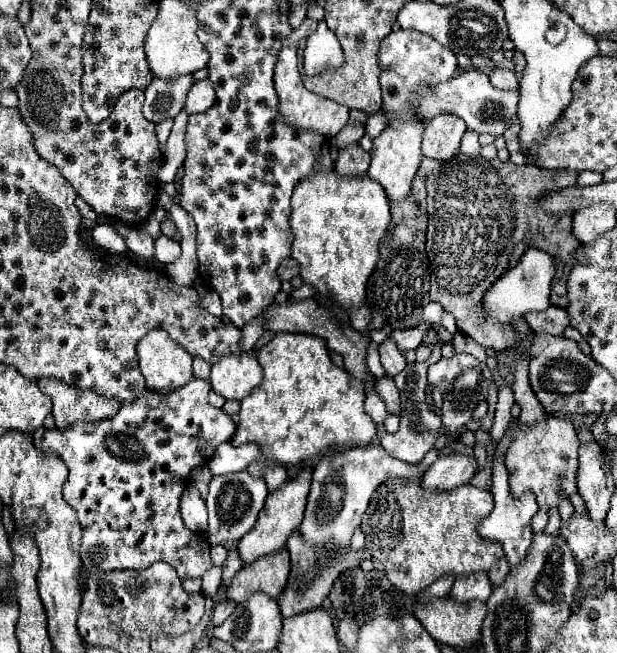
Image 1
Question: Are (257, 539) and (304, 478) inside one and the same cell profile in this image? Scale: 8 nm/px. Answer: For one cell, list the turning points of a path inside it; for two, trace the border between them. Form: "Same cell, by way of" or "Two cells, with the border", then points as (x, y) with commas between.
Same cell, by way of (259, 541), (283, 527)

